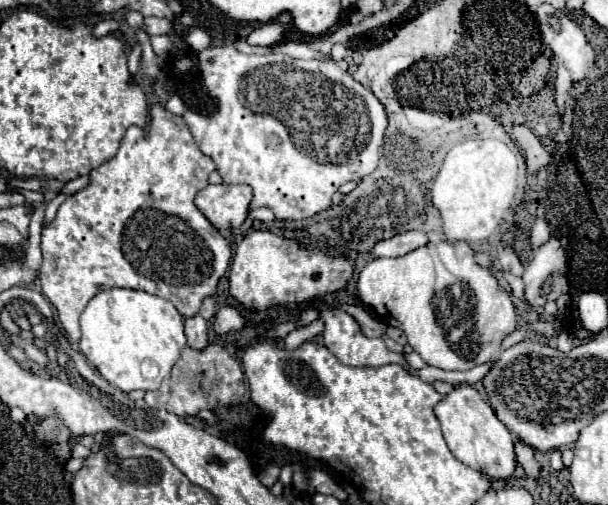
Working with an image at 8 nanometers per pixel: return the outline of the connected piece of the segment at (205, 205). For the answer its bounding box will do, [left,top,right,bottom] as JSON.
[194,184,252,230]

